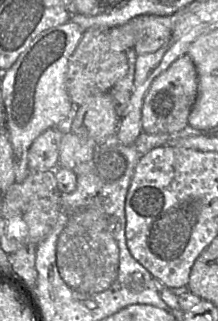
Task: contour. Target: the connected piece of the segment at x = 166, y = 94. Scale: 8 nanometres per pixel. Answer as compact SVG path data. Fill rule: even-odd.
M185 54L157 76L147 91L142 106L142 129L150 135L170 135L180 132L188 125L191 110L199 94L199 82L196 66Z

